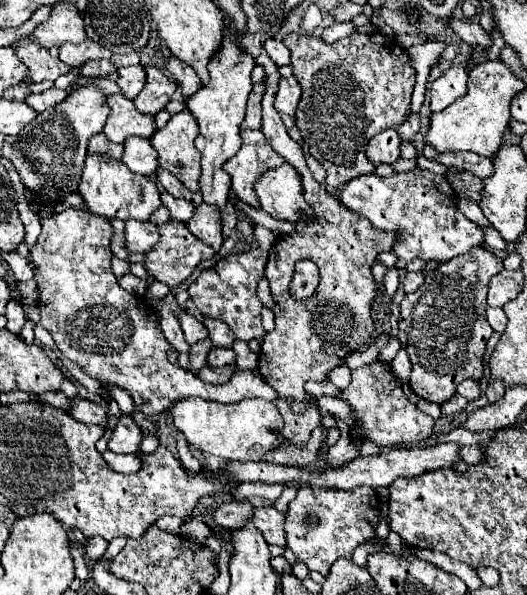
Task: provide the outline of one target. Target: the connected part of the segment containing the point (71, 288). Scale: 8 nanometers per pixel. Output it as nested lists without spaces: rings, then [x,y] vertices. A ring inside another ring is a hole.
[[[66,210],[62,214],[44,218],[42,232],[36,244],[30,246],[30,260],[38,270],[34,280],[38,284],[38,308],[42,314],[40,324],[52,334],[56,346],[66,358],[76,362],[92,378],[126,388],[132,394],[136,408],[140,408],[144,416],[160,414],[176,400],[190,396],[200,396],[204,400],[214,400],[222,404],[236,404],[244,398],[264,398],[268,402],[278,400],[278,394],[274,394],[272,386],[260,374],[238,370],[226,384],[206,384],[188,370],[180,370],[178,366],[168,362],[166,352],[172,350],[172,346],[166,342],[160,330],[158,314],[154,312],[152,304],[122,290],[110,268],[110,238],[112,228],[106,218],[94,216],[84,210]]]

